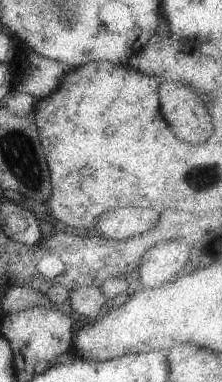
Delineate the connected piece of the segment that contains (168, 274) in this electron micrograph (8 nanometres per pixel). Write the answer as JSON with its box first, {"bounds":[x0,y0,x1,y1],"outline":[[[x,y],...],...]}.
{"bounds":[138,240,191,288],"outline":[[[191,240],[158,241],[147,249],[138,261],[139,281],[143,287],[157,288],[189,268]]]}

